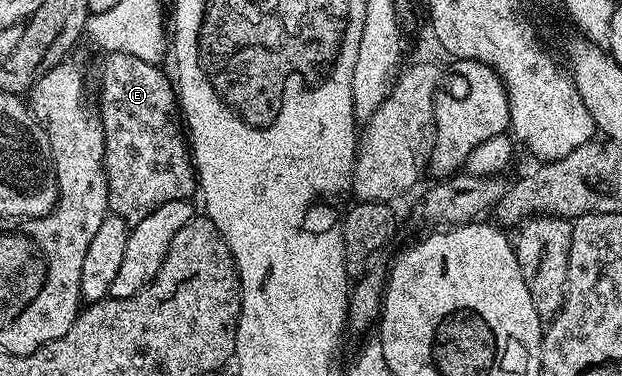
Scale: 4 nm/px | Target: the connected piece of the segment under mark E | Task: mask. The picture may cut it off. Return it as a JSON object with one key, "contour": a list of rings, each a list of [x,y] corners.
{"contour":[[[125,52],[107,54],[104,59],[99,70],[97,113],[105,140],[107,205],[110,213],[134,224],[145,220],[153,208],[169,204],[169,200],[194,199],[195,163],[188,139],[171,115],[171,109],[174,111],[177,106],[177,90],[172,79],[163,75],[163,66],[137,60],[137,56]]]}

